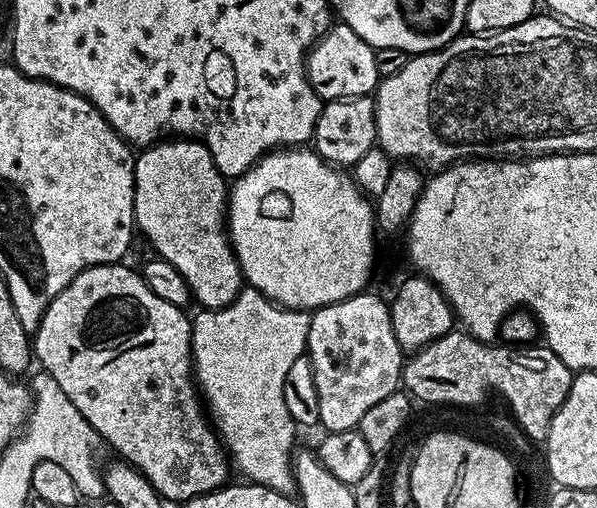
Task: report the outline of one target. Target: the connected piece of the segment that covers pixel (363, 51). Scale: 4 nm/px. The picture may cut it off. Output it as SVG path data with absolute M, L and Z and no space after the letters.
M332 25L307 52L307 83L324 100L370 95L381 81L375 52L373 47L365 44L365 40L361 40L361 36L357 36L357 32L353 32L353 28Z

